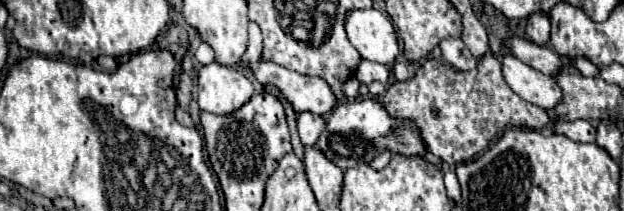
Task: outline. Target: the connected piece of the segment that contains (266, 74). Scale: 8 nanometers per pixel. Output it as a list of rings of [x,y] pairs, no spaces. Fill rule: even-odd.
[[[253,22],[249,24],[249,44],[247,44],[247,52],[243,56],[243,62],[247,64],[247,68],[251,68],[251,72],[255,74],[255,78],[263,84],[263,86],[273,86],[281,92],[281,96],[293,106],[295,112],[315,112],[315,114],[329,114],[335,106],[335,96],[331,94],[331,88],[327,86],[327,82],[323,82],[321,78],[307,78],[303,74],[297,74],[293,70],[287,70],[283,66],[271,64],[261,60],[261,50],[263,50],[263,36],[259,26],[255,26]]]

